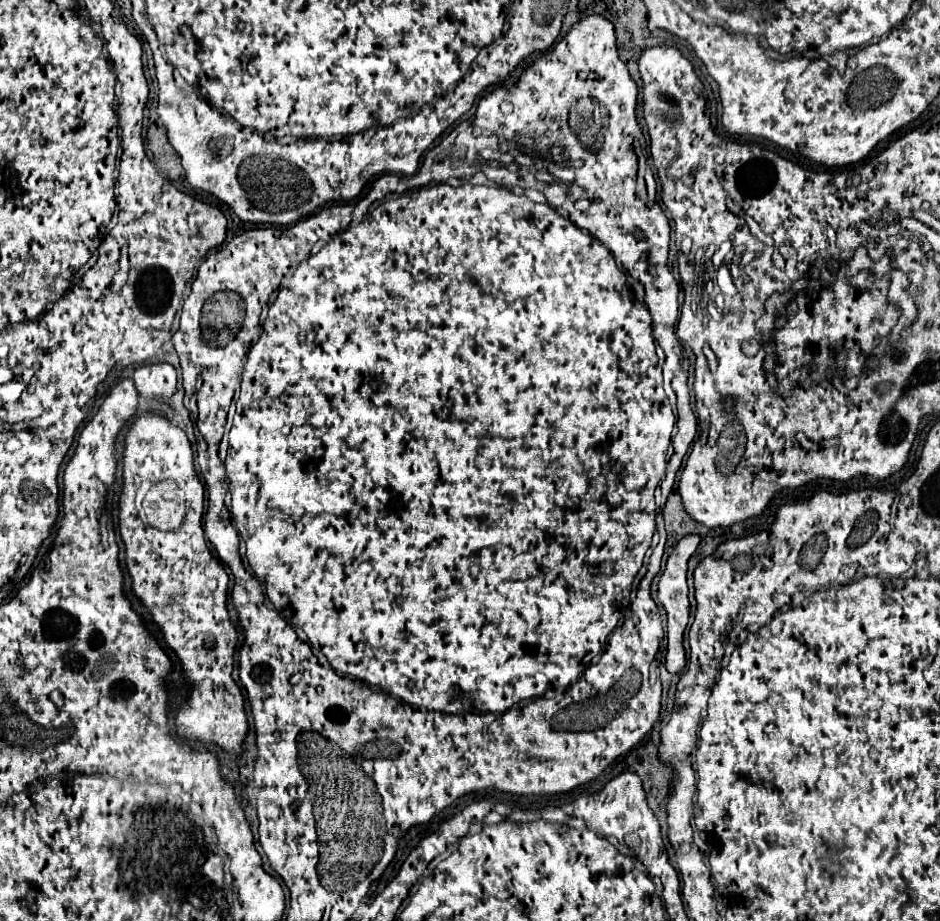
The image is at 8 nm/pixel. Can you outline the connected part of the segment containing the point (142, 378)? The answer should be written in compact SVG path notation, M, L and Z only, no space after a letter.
M169 363L143 365L135 371L133 383L135 383L139 397L169 401L175 393L177 371Z

